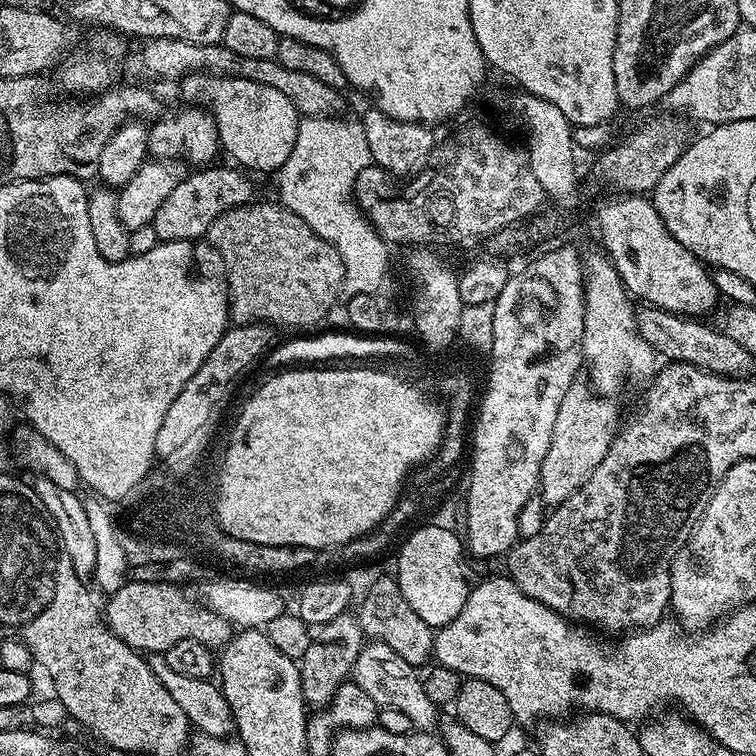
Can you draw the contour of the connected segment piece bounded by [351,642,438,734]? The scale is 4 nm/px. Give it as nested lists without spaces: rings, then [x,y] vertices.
[[[368,642],[354,662],[351,679],[358,686],[362,686],[362,690],[366,690],[370,698],[374,698],[377,709],[402,710],[402,714],[410,718],[413,729],[432,734],[437,731],[438,706],[432,703],[426,694],[425,677],[416,672],[419,672],[417,665],[406,662],[406,658],[401,658],[389,644]]]

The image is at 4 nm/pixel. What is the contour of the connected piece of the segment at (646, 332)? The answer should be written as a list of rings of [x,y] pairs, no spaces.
[[[651,306],[641,307],[636,312],[636,329],[652,347],[653,352],[663,357],[665,361],[704,368],[707,372],[713,372],[715,376],[747,377],[751,373],[748,371],[754,364],[754,357],[742,346],[738,346],[734,338],[726,338],[726,334],[722,334],[719,328],[711,323],[703,324],[704,322],[700,318],[685,318]]]

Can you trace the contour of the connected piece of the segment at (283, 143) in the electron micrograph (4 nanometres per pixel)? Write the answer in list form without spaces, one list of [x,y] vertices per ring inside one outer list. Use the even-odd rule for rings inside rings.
[[[189,74],[182,81],[184,96],[189,105],[203,106],[216,121],[216,133],[225,153],[233,156],[235,163],[241,169],[253,168],[256,172],[275,173],[283,166],[294,147],[298,135],[298,126],[302,119],[294,102],[282,94],[282,90],[274,90],[274,86],[262,86],[262,82],[250,82],[250,78],[237,76],[213,76],[211,74]]]

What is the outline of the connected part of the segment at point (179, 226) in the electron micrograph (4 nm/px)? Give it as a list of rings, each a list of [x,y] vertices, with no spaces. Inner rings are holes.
[[[204,166],[193,174],[185,175],[184,180],[174,186],[174,190],[166,197],[166,202],[158,206],[158,214],[154,214],[151,225],[156,231],[156,239],[160,242],[170,240],[199,241],[207,237],[208,227],[226,210],[238,208],[242,204],[253,203],[252,184],[239,167],[216,168]]]

